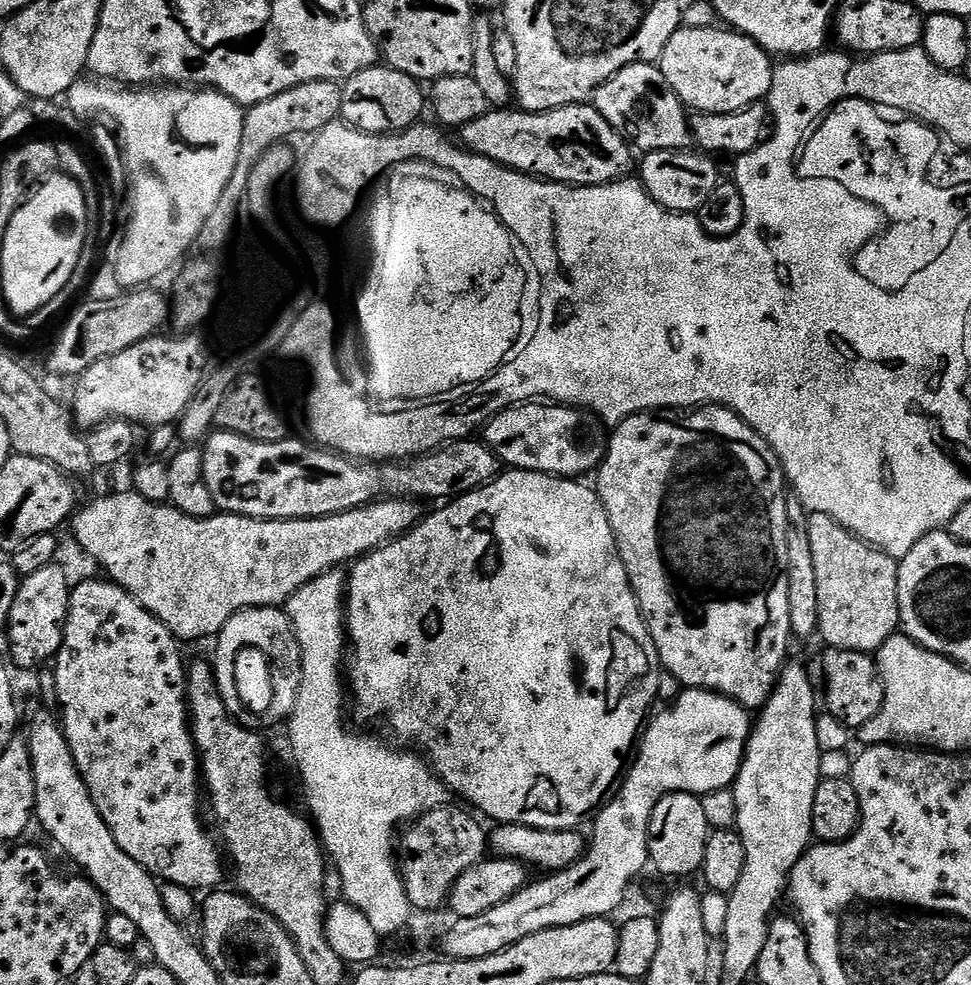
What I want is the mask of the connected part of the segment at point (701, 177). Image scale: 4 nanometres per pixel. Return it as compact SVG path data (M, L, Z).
M658 150L647 153L643 159L638 164L638 179L648 191L648 196L654 198L654 202L662 205L667 212L699 213L702 202L714 194L717 184L722 180L722 176L716 173L716 164L712 161L715 159L699 150Z

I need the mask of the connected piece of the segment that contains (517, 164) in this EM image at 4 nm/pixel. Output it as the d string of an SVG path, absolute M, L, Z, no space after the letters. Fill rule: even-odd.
M591 103L571 104L555 108L549 112L522 112L519 110L489 110L482 118L474 118L466 127L459 129L458 140L469 152L490 158L503 168L513 168L526 176L542 180L551 180L554 184L570 184L585 188L595 184L610 184L613 180L622 180L633 171L633 149L627 140L598 114Z

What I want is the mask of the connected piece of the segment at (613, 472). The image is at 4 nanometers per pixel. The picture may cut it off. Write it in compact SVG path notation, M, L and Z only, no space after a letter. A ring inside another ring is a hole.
M701 406L681 411L679 414L665 414L660 410L636 412L611 429L608 436L608 452L604 455L604 461L594 479L594 491L610 518L620 557L626 566L632 589L636 591L640 612L648 623L650 638L654 638L654 646L660 655L663 671L667 675L669 672L684 688L704 688L708 692L718 692L749 710L763 708L772 696L780 673L789 659L788 640L793 639L790 602L786 598L786 506L789 493L786 491L784 467L780 465L776 451L738 413L723 406Z

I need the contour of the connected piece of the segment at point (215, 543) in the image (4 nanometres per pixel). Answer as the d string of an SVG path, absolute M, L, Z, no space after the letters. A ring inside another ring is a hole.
M135 490L127 491L120 492L117 496L106 497L104 504L88 504L84 509L81 507L70 520L70 525L72 524L72 532L70 532L71 539L76 540L82 550L90 558L96 560L97 565L103 571L104 568L108 571L105 572L107 579L111 580L119 588L125 588L145 610L158 617L172 631L172 635L181 642L187 642L187 640L204 640L207 636L216 638L226 622L229 622L230 618L234 617L244 608L287 605L288 599L299 588L306 586L312 580L317 580L322 573L331 572L344 566L340 564L345 564L345 566L351 565L353 562L359 560L361 556L366 556L368 553L378 550L382 546L386 546L392 540L397 540L399 536L406 535L426 515L425 509L420 509L422 504L419 499L381 498L379 500L373 500L370 504L363 504L360 508L355 508L354 510L346 510L333 516L310 516L307 520L259 520L258 518L250 518L249 516L228 516L215 528L212 522L208 520L182 514L176 508L173 508L171 503L155 504L149 500L141 503L140 495Z

